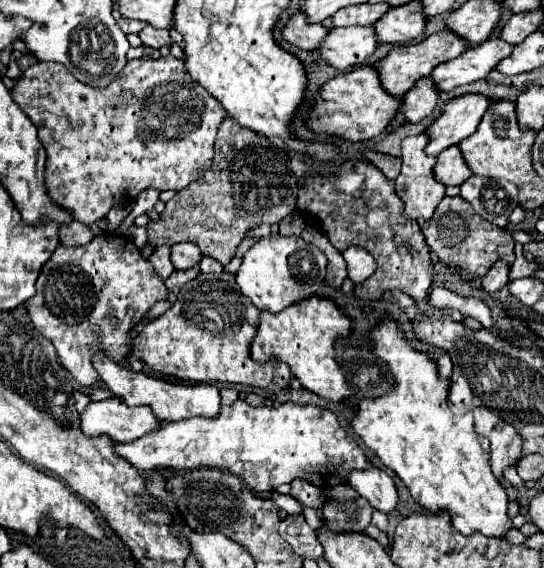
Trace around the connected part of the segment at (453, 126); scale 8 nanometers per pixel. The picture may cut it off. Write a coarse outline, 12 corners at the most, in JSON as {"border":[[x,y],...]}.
{"border":[[460,95],[426,127],[436,157],[472,135],[490,103]]}

